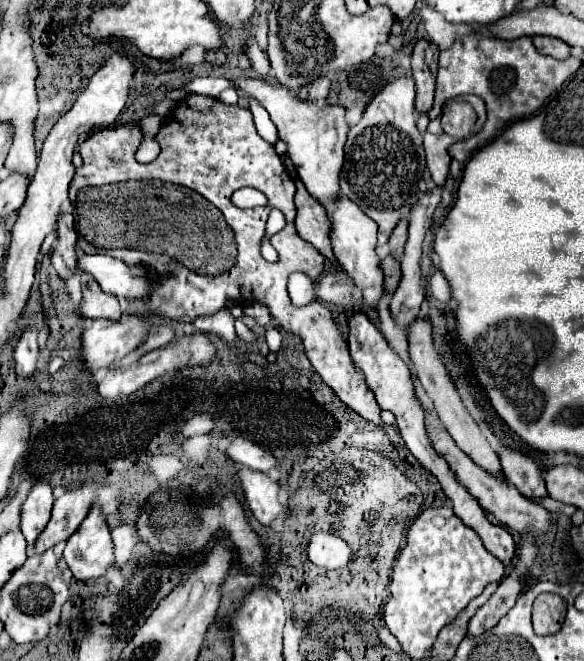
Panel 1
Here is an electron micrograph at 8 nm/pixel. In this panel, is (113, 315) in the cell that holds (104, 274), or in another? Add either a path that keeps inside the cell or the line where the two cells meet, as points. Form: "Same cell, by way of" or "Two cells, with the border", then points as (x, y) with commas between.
Two cells, with the border (82, 274), (90, 275), (90, 277), (94, 278), (94, 281), (96, 283), (100, 284), (100, 287), (106, 293), (115, 295), (117, 298), (120, 299)

